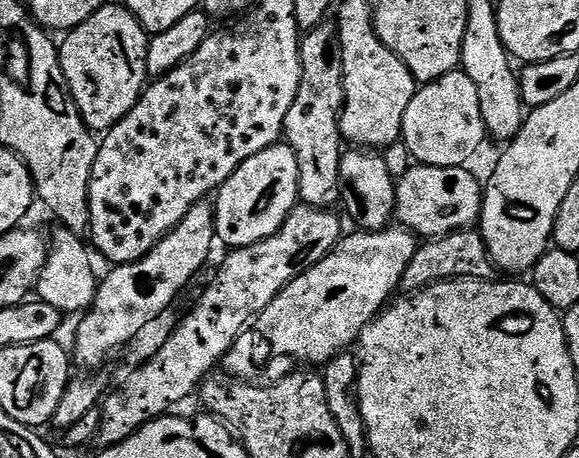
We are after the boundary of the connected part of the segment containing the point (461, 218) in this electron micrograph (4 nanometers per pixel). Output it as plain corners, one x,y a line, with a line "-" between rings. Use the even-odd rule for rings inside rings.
412,165
409,173
398,180
395,188
395,219
400,228
406,229
424,240
439,239
454,231
465,231
474,228
479,221
479,214
483,211
482,182
475,180
475,175
466,166
461,167
425,167

